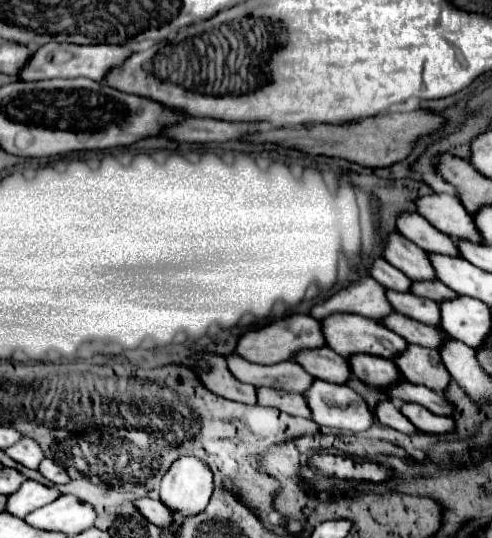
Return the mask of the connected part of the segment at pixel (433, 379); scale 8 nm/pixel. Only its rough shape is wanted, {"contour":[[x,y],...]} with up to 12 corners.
{"contour":[[413,344],[395,358],[405,380],[445,392],[451,376],[437,350]]}

